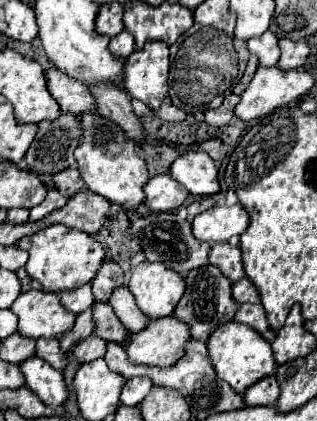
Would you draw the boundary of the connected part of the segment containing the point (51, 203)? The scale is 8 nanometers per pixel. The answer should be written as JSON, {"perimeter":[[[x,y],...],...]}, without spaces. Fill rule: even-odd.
{"perimeter":[[[48,190],[46,198],[44,198],[38,206],[34,206],[34,208],[30,210],[30,220],[32,220],[32,222],[42,220],[42,218],[44,218],[44,216],[48,216],[50,212],[54,212],[54,210],[62,208],[66,202],[68,202],[68,198],[64,198],[58,190]]]}

